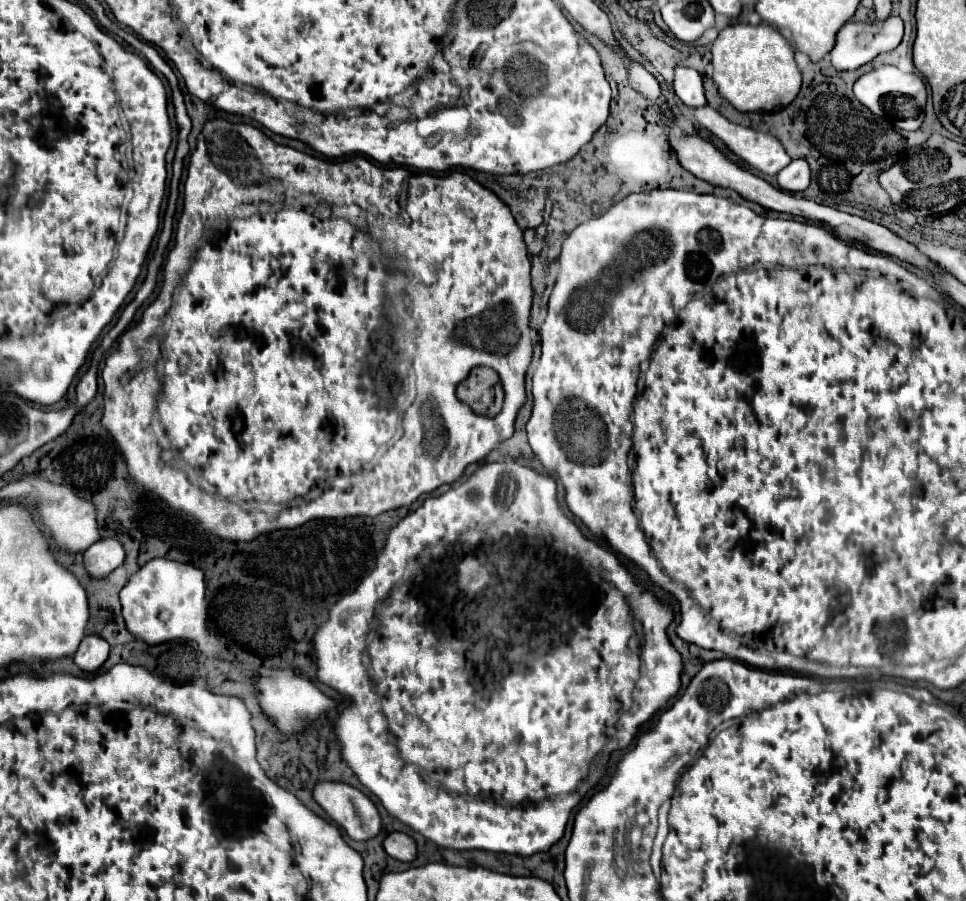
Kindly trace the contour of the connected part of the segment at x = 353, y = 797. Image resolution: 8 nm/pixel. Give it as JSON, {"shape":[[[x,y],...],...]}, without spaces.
{"shape":[[[321,782],[315,786],[313,798],[351,840],[365,842],[381,832],[377,806],[361,790],[343,782]]]}

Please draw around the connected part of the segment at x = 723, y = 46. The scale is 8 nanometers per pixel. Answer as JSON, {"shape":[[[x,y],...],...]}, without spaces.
{"shape":[[[731,24],[723,28],[711,48],[713,80],[719,94],[739,112],[773,112],[789,106],[801,90],[801,72],[793,60],[794,49],[797,50],[793,36],[785,28],[769,24]]]}

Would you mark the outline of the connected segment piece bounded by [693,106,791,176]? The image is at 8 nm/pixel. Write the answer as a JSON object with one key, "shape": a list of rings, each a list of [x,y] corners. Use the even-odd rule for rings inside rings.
{"shape":[[[701,106],[701,108],[695,108],[693,112],[695,112],[695,118],[699,120],[699,124],[703,128],[707,128],[713,136],[717,136],[733,154],[737,154],[751,168],[755,168],[755,170],[759,170],[763,174],[775,176],[775,174],[779,174],[779,170],[783,170],[791,162],[791,158],[787,156],[787,152],[783,150],[781,142],[775,136],[765,134],[765,132],[757,132],[753,128],[745,128],[745,126],[733,124],[725,116],[721,116],[717,110],[713,110],[711,106]]]}

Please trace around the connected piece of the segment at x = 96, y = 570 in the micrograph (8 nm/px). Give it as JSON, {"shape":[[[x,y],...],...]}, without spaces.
{"shape":[[[103,538],[85,550],[85,568],[95,578],[105,578],[125,562],[125,548],[115,538]]]}

